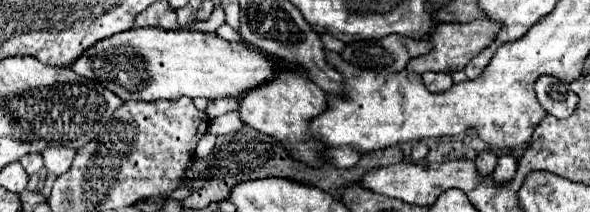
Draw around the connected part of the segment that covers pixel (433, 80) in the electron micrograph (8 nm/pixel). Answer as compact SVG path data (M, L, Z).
M426 72L422 74L424 78L424 84L430 92L442 92L442 90L448 90L452 88L452 76L450 72Z

